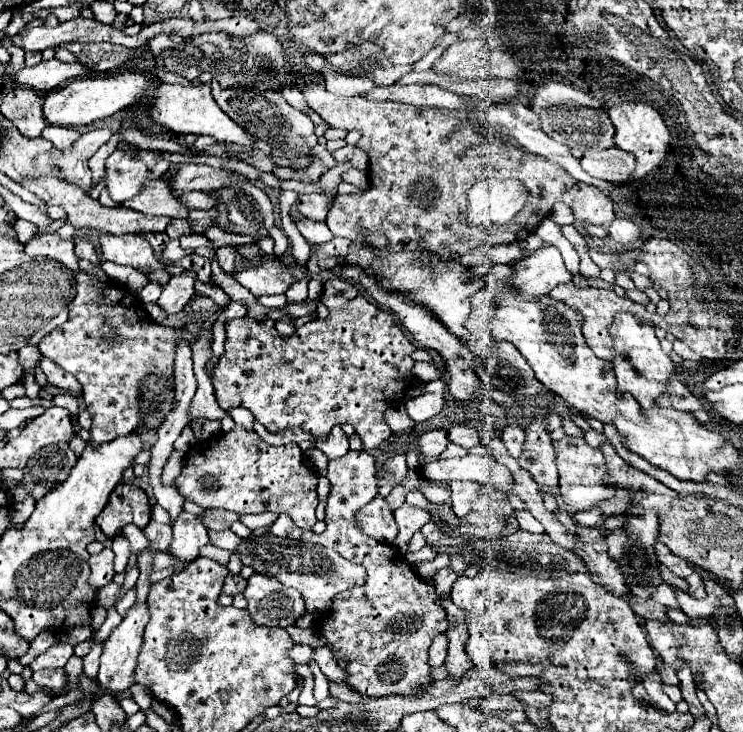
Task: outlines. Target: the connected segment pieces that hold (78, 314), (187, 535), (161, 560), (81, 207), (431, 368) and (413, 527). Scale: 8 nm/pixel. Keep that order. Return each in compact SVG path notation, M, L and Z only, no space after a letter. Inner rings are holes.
M77 271L77 295L69 303L69 319L51 331L39 343L43 357L55 361L61 369L75 375L81 383L83 401L93 417L91 443L101 445L115 437L131 433L141 419L139 385L149 375L165 375L173 383L173 359L177 339L193 345L195 337L187 329L169 329L153 323L139 299L121 291L111 281L99 281L95 275Z
M181 511L181 515L173 521L173 541L169 553L179 557L181 561L193 561L199 557L199 547L209 543L209 529L199 515Z
M153 551L153 575L151 575L151 583L157 583L157 581L161 581L161 579L165 579L169 575L175 575L177 571L185 569L185 565L189 565L189 563L181 563L179 559L175 561L173 555L169 555L169 553L161 553L161 551L155 553Z
M49 175L45 179L25 179L21 181L23 187L33 191L39 199L51 205L59 205L65 213L67 219L79 227L79 229L95 229L105 235L147 235L147 233L165 233L167 225L173 221L171 217L147 217L145 213L139 213L135 209L127 209L123 205L119 207L105 207L97 199L93 199L89 193L81 191L81 187L73 187L71 183L65 183L61 175Z
M415 363L415 367L413 367L413 377L415 377L417 381L427 383L427 381L439 379L439 377L441 377L441 371L439 371L433 363Z
M403 503L399 509L393 511L395 513L395 521L399 525L399 533L397 533L397 539L393 541L393 547L397 547L399 551L407 551L407 543L409 539L421 531L421 527L425 523L431 521L431 515L429 511L425 509L419 509L415 505L409 505L409 503Z

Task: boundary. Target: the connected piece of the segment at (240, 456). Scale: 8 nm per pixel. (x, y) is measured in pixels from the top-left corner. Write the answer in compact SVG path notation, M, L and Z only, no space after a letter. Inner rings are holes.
M241 425L191 449L181 475L175 479L175 487L185 499L207 509L227 509L237 515L265 511L289 513L301 529L311 529L317 521L317 473L303 463L299 445L289 443L273 447Z

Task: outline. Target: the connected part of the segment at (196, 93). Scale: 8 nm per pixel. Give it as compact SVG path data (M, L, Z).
M159 85L155 93L151 93L151 105L147 105L155 123L175 131L175 133L193 133L193 135L209 135L215 137L219 143L237 143L243 147L253 147L255 139L243 127L237 127L225 111L221 111L209 91L207 85L197 87L183 87L183 85Z

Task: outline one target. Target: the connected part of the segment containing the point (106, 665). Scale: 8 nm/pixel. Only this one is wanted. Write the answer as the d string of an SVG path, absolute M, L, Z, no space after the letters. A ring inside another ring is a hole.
M147 601L145 603L135 603L123 617L121 625L115 627L111 631L111 635L107 637L107 641L103 641L103 655L101 655L101 669L97 675L97 681L101 687L113 691L113 693L121 693L127 691L133 685L133 671L137 665L137 655L143 643L143 629L149 621L149 609L147 609Z

